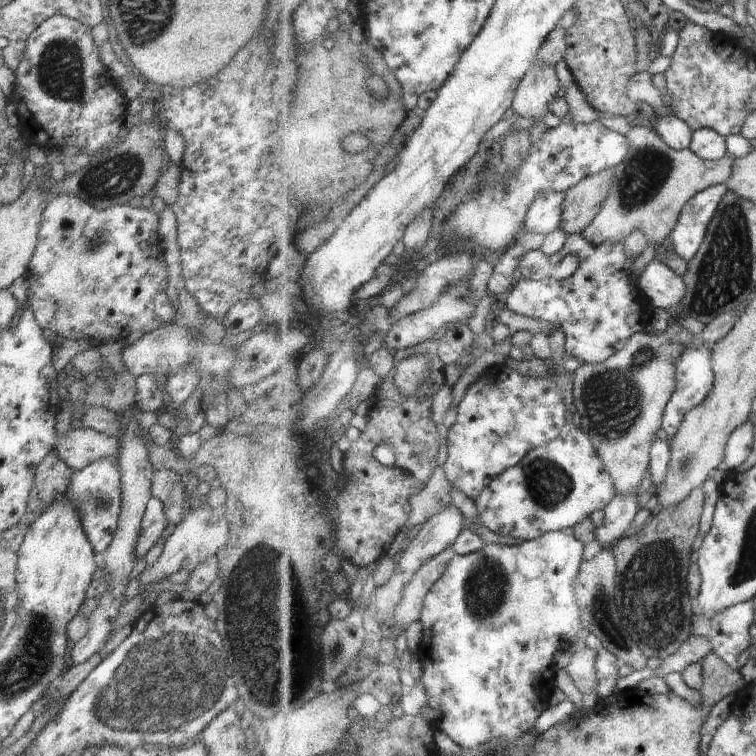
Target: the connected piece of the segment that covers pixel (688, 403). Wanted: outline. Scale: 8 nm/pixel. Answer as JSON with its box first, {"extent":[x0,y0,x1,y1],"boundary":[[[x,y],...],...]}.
{"extent":[663,346,717,440],"boundary":[[[690,346],[677,364],[677,391],[665,412],[663,428],[672,440],[681,430],[690,411],[705,402],[714,390],[717,373],[714,370],[713,352],[706,346]]]}

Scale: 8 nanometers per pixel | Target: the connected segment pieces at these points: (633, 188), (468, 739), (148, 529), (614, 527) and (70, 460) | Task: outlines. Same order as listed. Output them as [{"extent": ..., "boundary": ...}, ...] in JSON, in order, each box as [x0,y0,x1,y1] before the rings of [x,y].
[{"extent":[583,126,737,277],"boundary":[[[644,126],[632,128],[627,137],[631,146],[629,155],[614,168],[617,176],[609,199],[583,234],[594,245],[600,246],[624,241],[634,229],[641,229],[648,240],[658,244],[657,259],[684,277],[688,271],[687,260],[666,250],[665,242],[678,226],[683,208],[690,199],[710,187],[731,180],[737,163],[736,157],[728,154],[723,159],[711,161],[702,158],[691,148],[671,150],[660,133]]]},{"extent":[418,532,585,749],"boundary":[[[549,532],[541,539],[525,541],[521,545],[499,545],[489,543],[481,551],[472,553],[470,556],[456,555],[451,560],[444,576],[434,585],[430,594],[424,600],[422,608],[422,624],[426,627],[424,634],[423,649],[418,656],[423,664],[423,680],[426,680],[426,688],[430,695],[430,714],[440,718],[434,718],[436,727],[446,732],[458,745],[466,749],[478,749],[485,745],[495,745],[501,741],[508,741],[510,744],[520,742],[520,738],[527,739],[542,716],[542,712],[552,704],[556,687],[556,652],[565,651],[569,645],[574,644],[574,638],[578,638],[583,630],[581,607],[578,604],[577,592],[574,579],[581,571],[584,560],[585,542],[581,541],[575,534],[566,532]]]},{"extent":[135,497,168,560],"boundary":[[[151,497],[145,508],[145,513],[141,522],[141,529],[137,536],[135,546],[135,558],[140,560],[153,547],[153,544],[160,539],[168,520],[165,515],[162,501],[156,497]]]},{"extent":[597,493,640,547],"boundary":[[[617,493],[616,498],[605,510],[606,522],[597,528],[597,536],[608,547],[613,547],[618,541],[630,533],[630,528],[640,512],[637,497]]]},{"extent":[52,427,117,471],"boundary":[[[80,427],[71,428],[63,433],[57,432],[57,445],[52,452],[56,453],[72,470],[79,471],[99,458],[117,458],[117,448],[117,440],[113,436]]]}]

